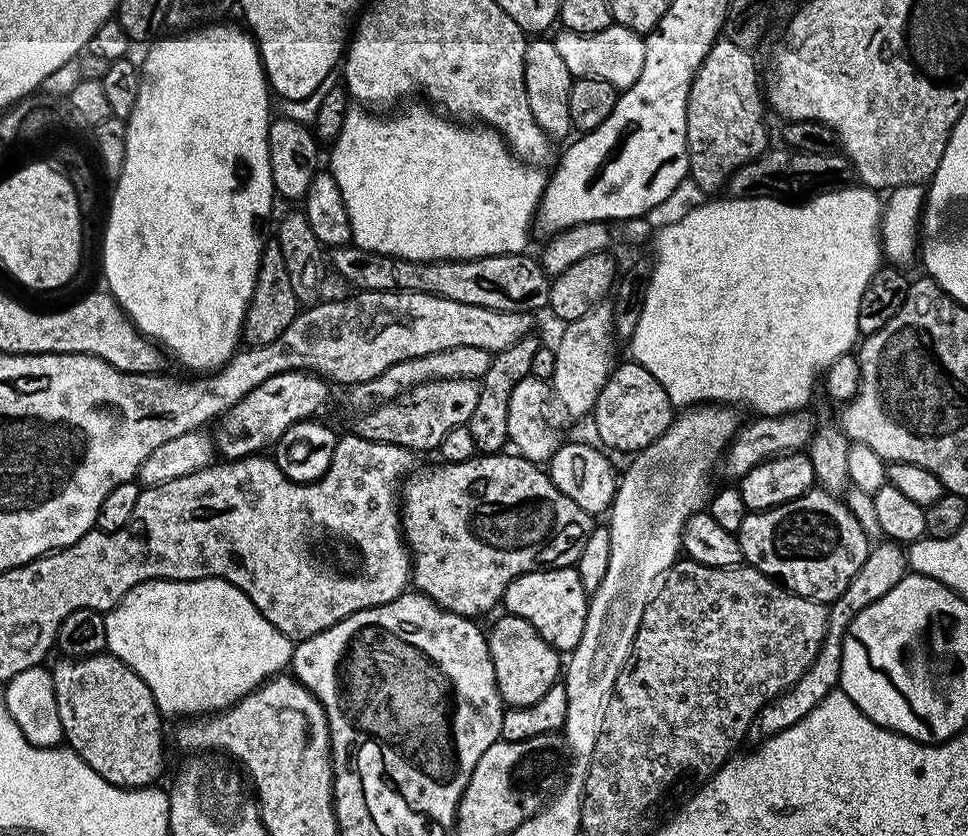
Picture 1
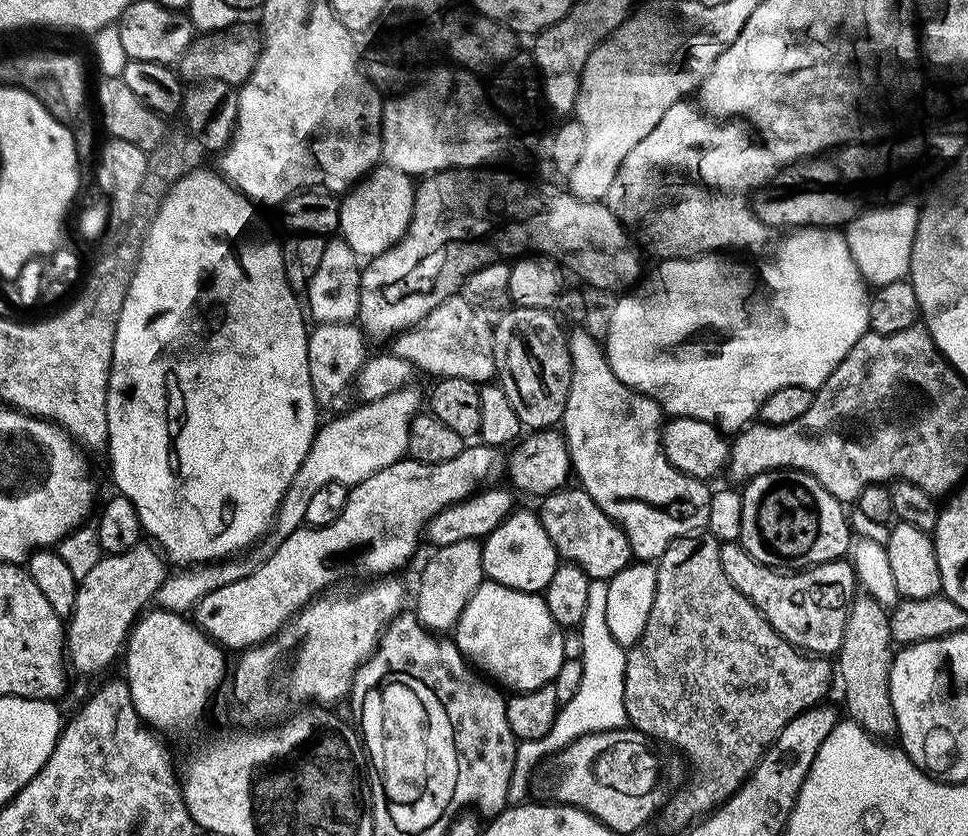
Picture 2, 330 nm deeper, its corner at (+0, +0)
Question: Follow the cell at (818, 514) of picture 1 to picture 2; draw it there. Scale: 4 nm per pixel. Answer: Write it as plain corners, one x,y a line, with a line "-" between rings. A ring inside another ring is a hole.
724,542
720,545
720,561
726,578
730,578
736,589
746,594
750,602
754,602
754,606
768,619
770,626
774,626
774,630
782,634
782,638
786,638
805,654
832,658
839,653
844,641
848,609
852,607
852,601
858,592
856,569
847,559
828,560
825,564
813,564
800,570
804,572
792,572
789,576
783,576
782,573
775,572
775,567
761,564
739,542

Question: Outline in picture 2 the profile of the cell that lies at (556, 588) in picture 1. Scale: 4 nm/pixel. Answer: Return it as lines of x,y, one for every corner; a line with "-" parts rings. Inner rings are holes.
513,511
488,536
483,537
482,543
482,566
489,581
519,592
540,594
547,589
550,578
554,578
558,563
556,547
554,542
550,542
550,534
546,534
535,511

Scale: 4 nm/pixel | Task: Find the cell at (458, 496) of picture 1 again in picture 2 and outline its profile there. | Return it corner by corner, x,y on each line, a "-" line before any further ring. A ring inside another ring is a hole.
565,486
547,493
541,500
544,501
538,507
540,524
546,534
550,534
550,542
554,542
557,557
569,564
577,564
588,575
589,581
609,582
623,568
633,563
632,547
626,534
583,488

